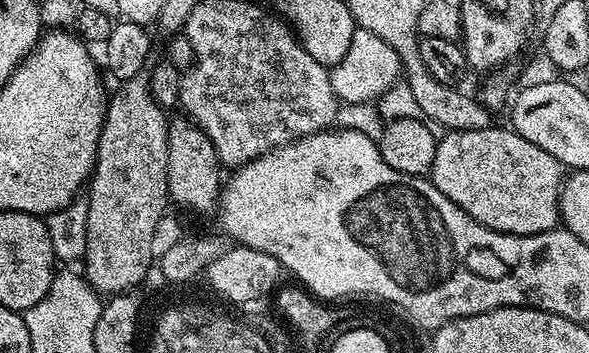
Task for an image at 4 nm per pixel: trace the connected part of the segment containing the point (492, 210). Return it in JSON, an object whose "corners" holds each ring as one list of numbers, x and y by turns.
{"corners":[[490,124,482,130,450,130,442,133,435,152,435,164,431,171,431,181,435,188,439,188,439,192,443,192,443,196,447,196,447,200,454,202,467,216,471,216,476,222,483,224,487,228,498,230,504,234,542,234,554,229,561,217,561,188,563,185,561,162,555,160,555,156,551,156,551,152,543,152,543,148,531,144,531,140,523,140,523,136,519,136,511,128,505,127,504,130,503,127,497,126,497,124]]}

